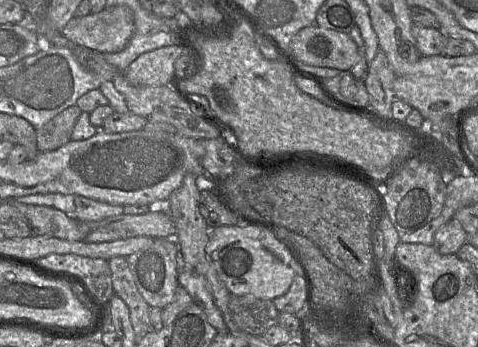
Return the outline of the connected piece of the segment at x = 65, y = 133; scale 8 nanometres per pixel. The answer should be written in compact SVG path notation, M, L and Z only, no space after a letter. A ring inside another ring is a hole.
M72 105L36 129L39 153L56 150L72 140L72 131L81 113L77 105Z

